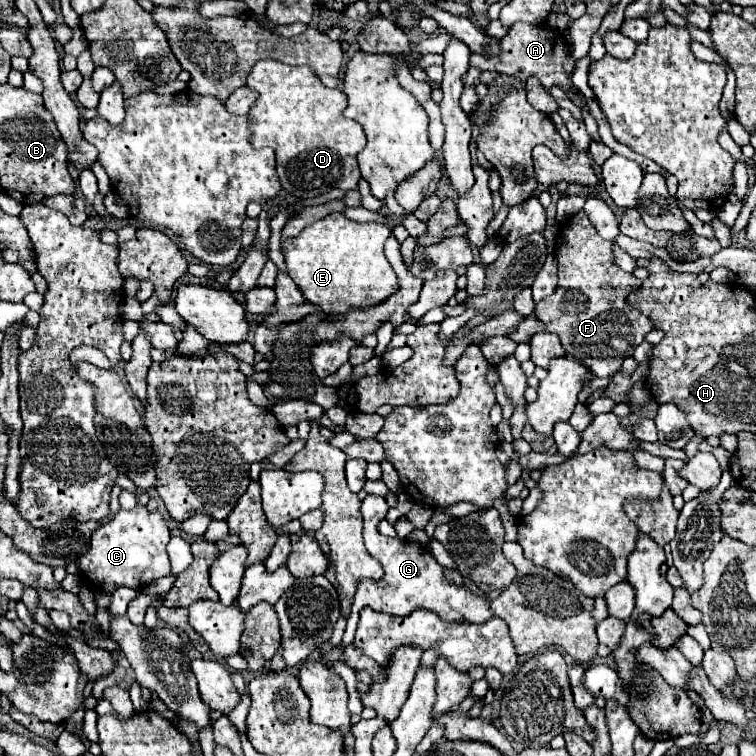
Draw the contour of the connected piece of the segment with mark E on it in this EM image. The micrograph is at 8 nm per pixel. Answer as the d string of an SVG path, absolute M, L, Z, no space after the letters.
M331 213L313 225L307 225L297 237L285 239L281 243L281 251L285 255L289 277L297 283L309 303L319 305L325 313L347 313L349 309L365 309L383 303L399 289L397 275L383 255L383 245L389 235L391 231L381 223L355 223L349 221L343 213Z

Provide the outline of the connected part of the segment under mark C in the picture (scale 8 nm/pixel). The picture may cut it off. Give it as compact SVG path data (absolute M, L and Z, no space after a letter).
M137 505L131 511L121 509L93 531L91 549L79 559L83 579L93 589L101 589L105 593L113 593L119 587L143 591L155 579L169 575L169 557L165 551L167 543L169 527L159 511L151 513L143 505Z

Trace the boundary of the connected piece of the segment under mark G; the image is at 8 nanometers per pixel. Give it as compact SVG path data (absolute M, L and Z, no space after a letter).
M367 495L362 501L365 547L383 565L385 577L377 583L363 581L357 587L357 595L349 619L357 621L359 611L365 607L389 615L399 615L399 617L411 615L415 609L427 609L433 611L439 619L445 619L449 623L485 623L493 619L495 615L493 611L489 611L489 597L485 597L483 593L471 593L467 587L457 587L455 583L449 583L449 579L445 579L445 569L435 561L435 557L427 547L419 547L397 537L391 539L377 531L377 523L385 518L388 510L389 505L383 497Z

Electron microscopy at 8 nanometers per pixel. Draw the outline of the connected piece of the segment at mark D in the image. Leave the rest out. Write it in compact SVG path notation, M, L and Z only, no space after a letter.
M273 59L259 61L253 65L245 83L259 97L249 111L249 131L251 143L255 149L271 147L275 151L277 175L285 191L293 193L299 199L313 199L331 189L357 189L361 179L357 167L357 153L365 147L365 133L357 121L343 117L343 109L347 107L345 93L341 89L327 89L317 75L307 65L291 67Z

